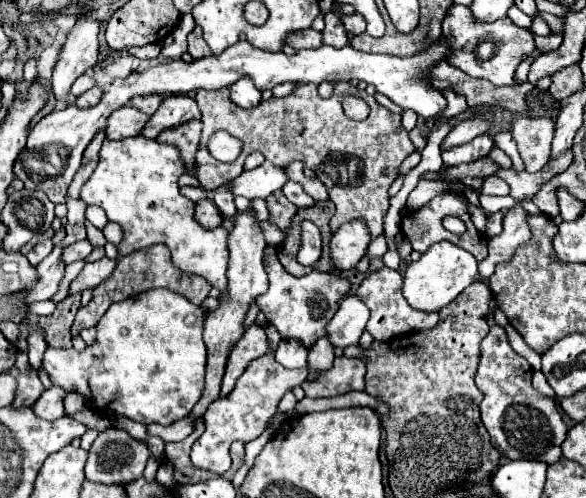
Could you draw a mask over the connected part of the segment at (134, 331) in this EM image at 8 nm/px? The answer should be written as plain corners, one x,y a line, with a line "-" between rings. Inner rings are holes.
158,288
158,290
148,290
148,292
142,292
134,298
128,298
128,300
122,300
118,304
112,304
108,308
108,312
102,316
102,320
98,322
96,330
98,330
98,336
96,336
96,344
94,346
88,346
86,350
82,352
76,352
74,348
68,348
68,350
58,350
58,348
48,348
44,352
44,362
42,362
42,368
50,374
52,378
52,384
56,386
62,386
70,392
78,392
82,394
88,402
92,402
90,406
96,410
96,412
108,412
112,410
114,414
120,414
120,416
126,416
130,420
136,420
136,422
142,422
142,424
150,424
150,422
158,422
158,424
172,424
176,420
182,420
184,416
190,414
192,406
198,402
200,394
202,394
202,388
204,388
204,368
206,368
206,346
202,342
202,326
204,326
204,310
200,306
194,306
190,300
186,300
184,296
180,294
174,294
166,288

